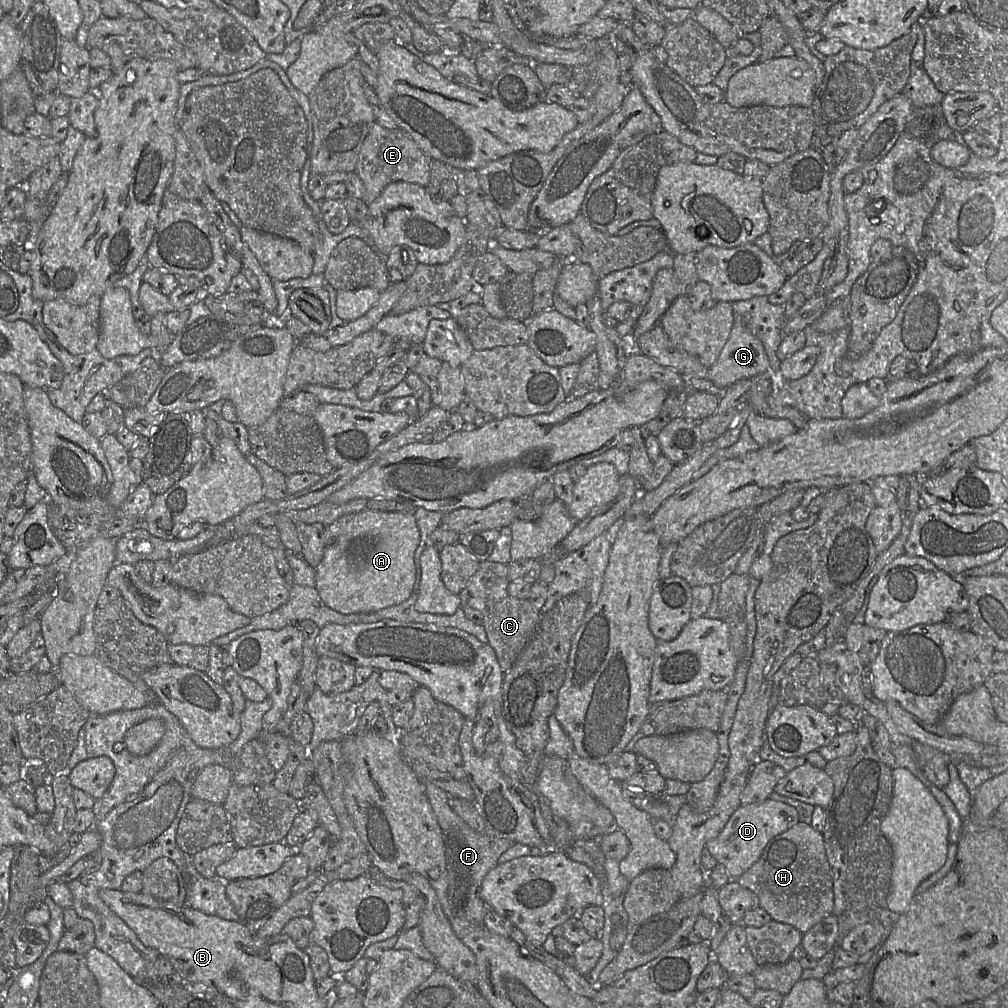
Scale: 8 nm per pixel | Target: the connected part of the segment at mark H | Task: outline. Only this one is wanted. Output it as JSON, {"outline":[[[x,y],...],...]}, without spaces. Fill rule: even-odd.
{"outline":[[[799,821],[772,838],[760,858],[737,880],[751,890],[772,920],[793,926],[802,934],[833,911],[832,871],[821,832]]]}

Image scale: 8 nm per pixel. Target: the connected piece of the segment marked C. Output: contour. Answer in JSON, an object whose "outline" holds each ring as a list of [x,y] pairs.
{"outline":[[[489,560],[480,562],[478,570],[459,594],[461,608],[474,608],[482,613],[482,625],[489,645],[494,649],[504,674],[512,667],[518,655],[534,635],[541,618],[541,611],[536,610],[529,600],[517,599],[509,595],[508,571],[508,564]]]}

